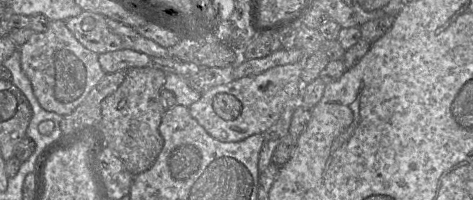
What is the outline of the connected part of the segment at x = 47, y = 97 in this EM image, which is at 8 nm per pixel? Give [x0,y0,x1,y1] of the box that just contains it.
[18,21,106,116]

